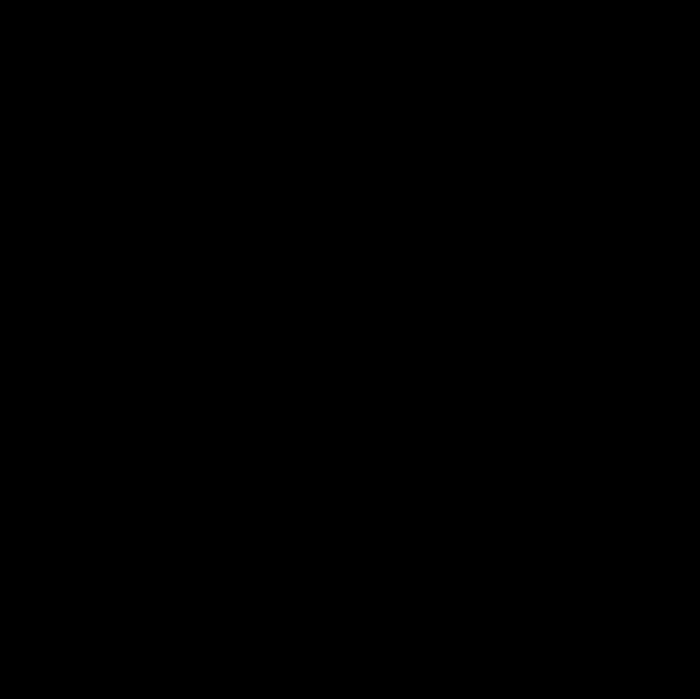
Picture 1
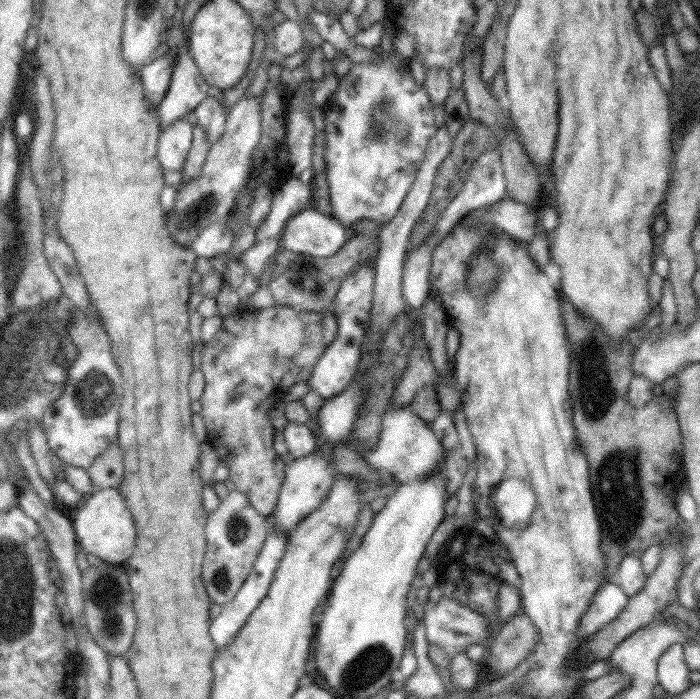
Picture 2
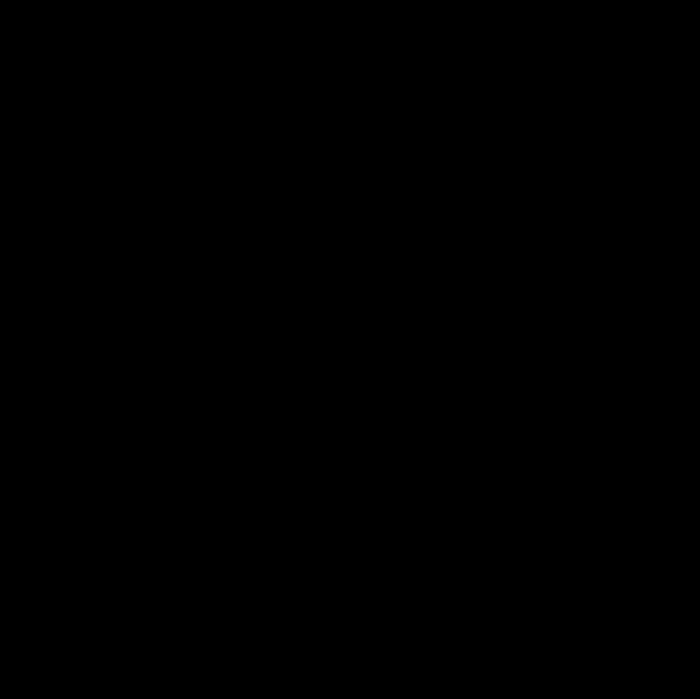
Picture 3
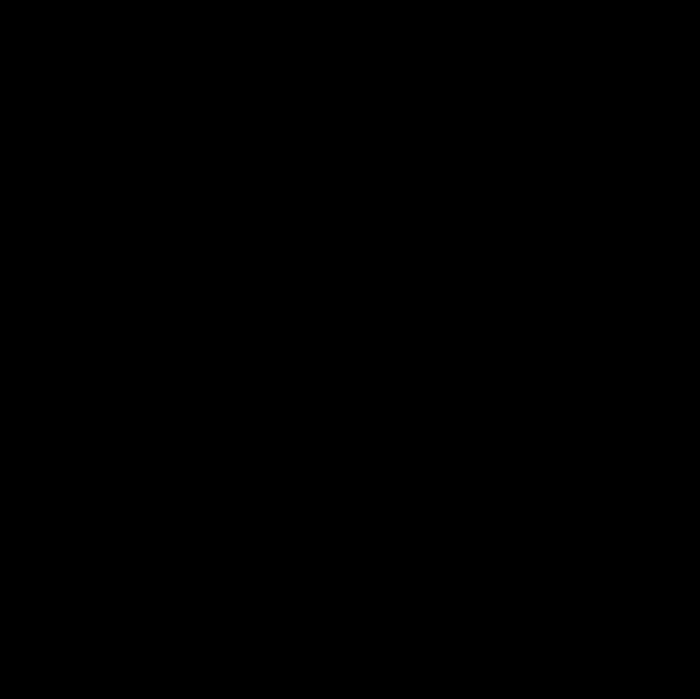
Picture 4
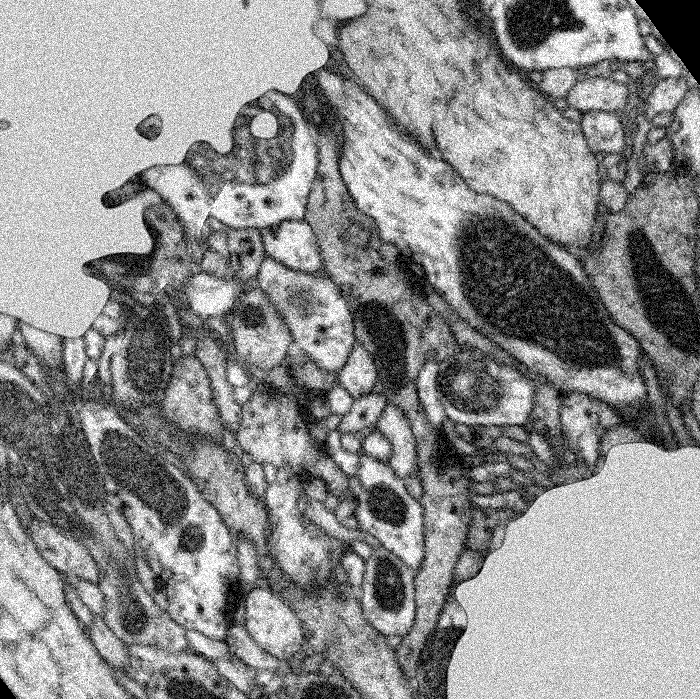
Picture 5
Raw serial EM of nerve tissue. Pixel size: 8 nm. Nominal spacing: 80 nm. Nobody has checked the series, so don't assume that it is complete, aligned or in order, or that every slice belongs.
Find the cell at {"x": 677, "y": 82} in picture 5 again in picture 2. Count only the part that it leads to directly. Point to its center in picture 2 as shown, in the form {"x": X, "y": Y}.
{"x": 657, "y": 360}

